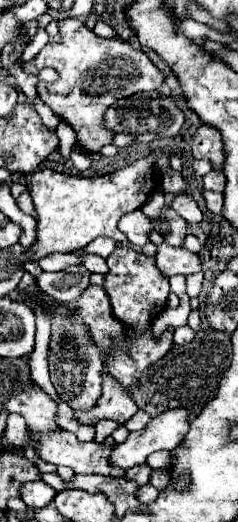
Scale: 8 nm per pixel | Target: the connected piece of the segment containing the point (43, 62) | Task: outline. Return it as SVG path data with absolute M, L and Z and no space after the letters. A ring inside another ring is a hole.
M67 18L58 21L59 33L62 36L60 43L48 43L32 61L24 63L24 71L28 75L38 75L40 69L44 67L52 67L56 69L58 73L58 81L54 83L44 83L40 81L38 85L38 95L40 99L64 121L68 121L76 133L78 133L78 145L96 153L100 151L100 147L112 143L112 137L114 137L114 131L106 129L104 123L102 123L102 117L104 117L104 111L106 107L110 107L116 99L120 97L130 97L134 93L140 93L140 91L156 91L160 89L160 85L164 83L164 73L148 59L146 53L134 49L128 41L122 41L122 39L98 39L86 25L78 20ZM80 93L82 95L90 95L94 99L94 103L80 103Z

